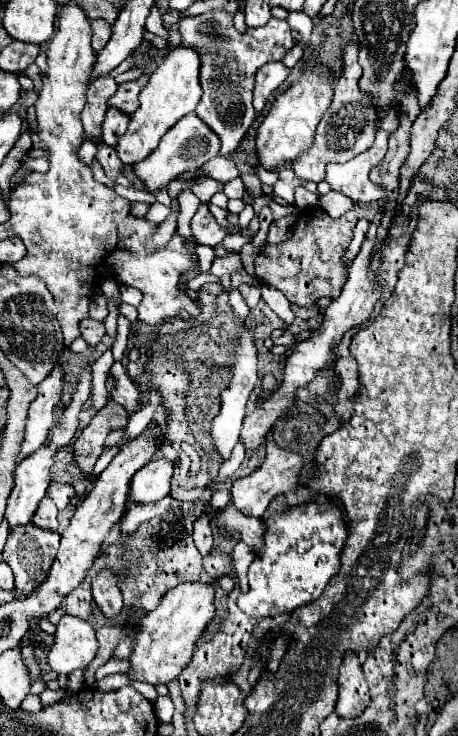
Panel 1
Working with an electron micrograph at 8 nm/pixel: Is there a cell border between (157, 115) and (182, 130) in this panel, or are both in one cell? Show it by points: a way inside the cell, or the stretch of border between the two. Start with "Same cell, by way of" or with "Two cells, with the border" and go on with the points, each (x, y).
Two cells, with the border (156, 147), (159, 146), (159, 141), (163, 138), (163, 135), (179, 119), (187, 116), (187, 113), (195, 112)

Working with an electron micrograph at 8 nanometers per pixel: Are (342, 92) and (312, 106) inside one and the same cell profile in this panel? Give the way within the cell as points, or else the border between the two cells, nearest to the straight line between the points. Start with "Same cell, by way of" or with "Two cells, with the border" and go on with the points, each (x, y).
Two cells, with the border (293, 164), (293, 161), (299, 155), (306, 153), (306, 150), (311, 148), (315, 142), (317, 125), (332, 101), (332, 84)

